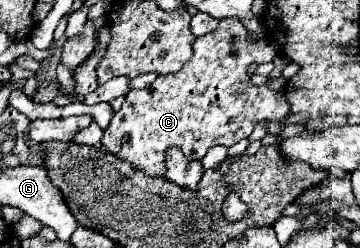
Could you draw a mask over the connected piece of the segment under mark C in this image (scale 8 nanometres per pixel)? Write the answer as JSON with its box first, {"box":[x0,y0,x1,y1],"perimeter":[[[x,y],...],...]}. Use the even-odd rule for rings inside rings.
{"box":[101,18,289,175],"perimeter":[[[237,18],[221,19],[215,33],[195,39],[193,57],[177,73],[159,75],[145,89],[131,89],[125,95],[121,109],[111,119],[111,125],[103,133],[103,139],[101,139],[103,147],[109,153],[129,161],[133,167],[143,169],[149,175],[165,175],[163,151],[167,147],[179,147],[187,159],[203,159],[207,149],[213,145],[231,147],[237,141],[249,137],[255,123],[263,121],[263,119],[269,121],[267,131],[271,135],[279,135],[279,131],[283,127],[281,119],[289,115],[289,103],[285,101],[283,95],[271,91],[267,85],[255,87],[247,73],[249,63],[273,61],[277,55],[277,49],[269,39],[259,39],[255,43],[247,43],[245,35],[247,35],[247,30]]]}

